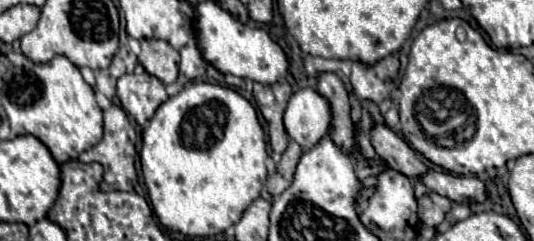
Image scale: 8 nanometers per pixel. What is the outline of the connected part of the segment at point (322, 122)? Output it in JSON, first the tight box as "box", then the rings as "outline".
{"box":[283,89,329,151],"outline":[[[299,89],[291,95],[283,121],[287,135],[307,151],[329,133],[329,103],[313,89]]]}

